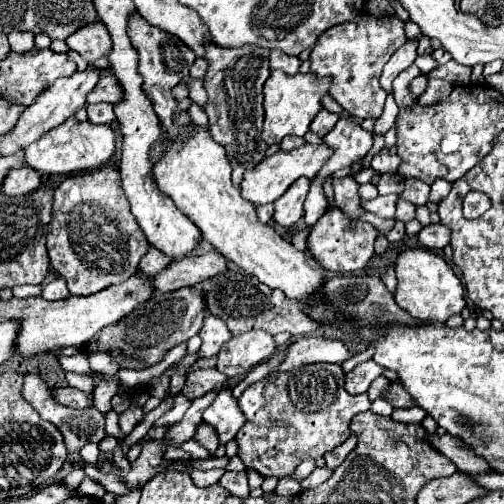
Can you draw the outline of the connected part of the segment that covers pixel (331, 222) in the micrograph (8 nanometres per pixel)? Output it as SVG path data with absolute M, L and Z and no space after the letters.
M330 208L312 228L308 248L320 266L332 274L352 274L362 270L374 256L374 240L378 230L368 222L348 222L338 208Z

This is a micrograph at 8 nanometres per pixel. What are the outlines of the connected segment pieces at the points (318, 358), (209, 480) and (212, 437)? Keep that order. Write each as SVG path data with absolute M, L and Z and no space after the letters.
M304 336L298 338L288 352L288 358L282 362L278 370L292 370L292 366L304 366L304 364L318 364L318 362L332 362L342 364L356 356L346 344L338 338L322 338L322 336Z
M192 470L190 476L192 476L192 480L194 480L196 486L206 488L206 486L216 484L216 482L222 478L224 472L226 472L226 470L204 470L204 472L200 472L200 470Z
M202 422L194 434L194 440L198 444L202 444L208 452L214 452L218 448L218 432L212 426L206 426L206 422Z

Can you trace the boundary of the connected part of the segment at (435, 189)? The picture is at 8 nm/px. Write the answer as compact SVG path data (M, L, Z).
M438 178L438 180L432 184L430 202L438 204L442 198L446 198L446 194L450 194L450 190L452 190L452 184L450 184L450 182L446 182L446 180L442 180L442 178Z

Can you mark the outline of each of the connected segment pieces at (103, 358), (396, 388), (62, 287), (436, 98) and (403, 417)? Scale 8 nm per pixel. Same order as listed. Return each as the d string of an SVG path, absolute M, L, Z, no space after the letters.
M96 350L94 354L88 354L88 360L90 360L90 368L94 372L102 372L108 378L114 378L116 372L118 372L118 368L110 362L110 356L104 354L104 352L100 352L100 350Z
M394 382L394 384L382 394L382 398L390 400L396 408L408 408L410 402L412 402L412 396L402 388L400 382Z
M64 278L52 280L52 282L46 284L44 290L42 290L42 298L44 298L44 300L64 300L64 298L68 298L68 296L70 296L70 290L68 290Z
M430 80L426 92L420 98L416 98L416 102L418 102L418 106L430 106L430 104L436 104L436 102L442 102L444 98L448 98L452 90L454 90L454 86L448 80Z
M419 406L409 409L394 409L391 418L398 422L419 423L427 416L427 412Z

